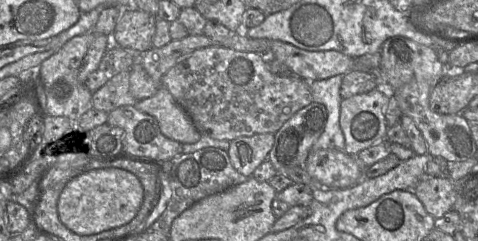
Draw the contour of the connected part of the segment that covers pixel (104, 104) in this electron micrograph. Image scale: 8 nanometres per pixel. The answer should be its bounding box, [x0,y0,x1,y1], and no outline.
[91,71,137,113]

